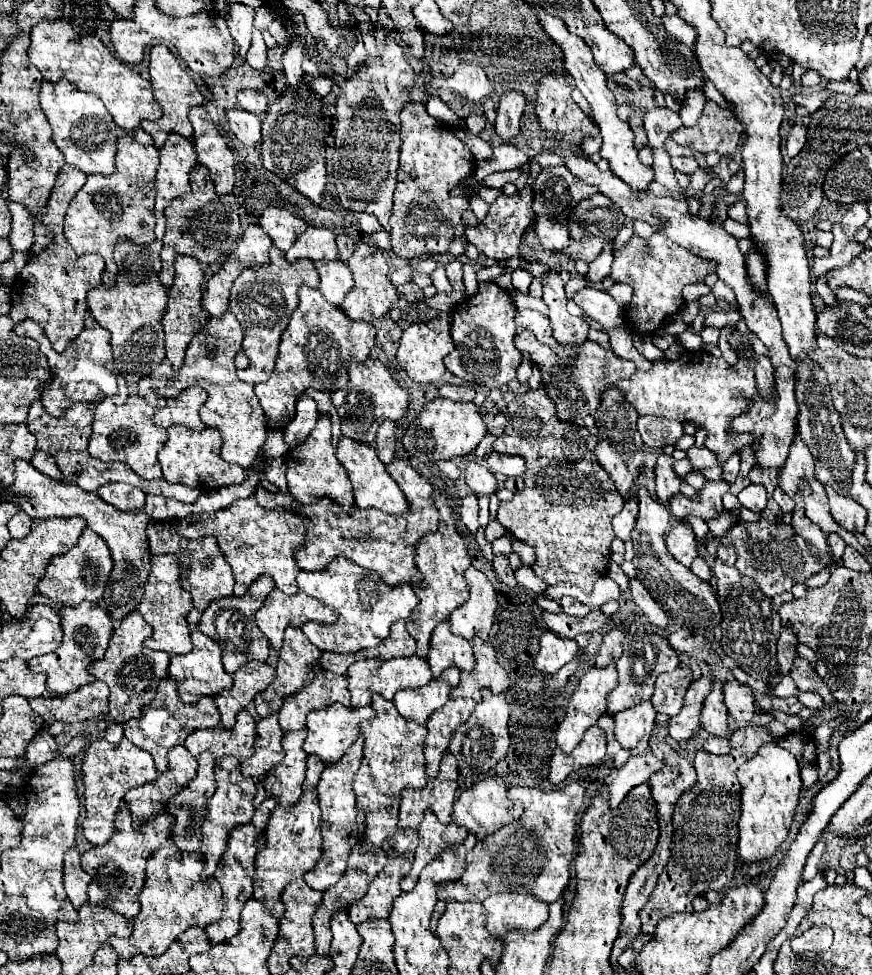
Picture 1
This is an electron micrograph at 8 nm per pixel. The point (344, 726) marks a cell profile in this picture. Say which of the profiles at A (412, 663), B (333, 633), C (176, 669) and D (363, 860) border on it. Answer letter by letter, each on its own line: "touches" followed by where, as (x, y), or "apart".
A: touches (361, 707)
B: apart
C: apart
D: apart

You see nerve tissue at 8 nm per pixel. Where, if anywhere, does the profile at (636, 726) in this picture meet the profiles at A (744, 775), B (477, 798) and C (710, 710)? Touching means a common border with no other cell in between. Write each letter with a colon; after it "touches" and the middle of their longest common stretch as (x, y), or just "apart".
A: apart
B: apart
C: apart

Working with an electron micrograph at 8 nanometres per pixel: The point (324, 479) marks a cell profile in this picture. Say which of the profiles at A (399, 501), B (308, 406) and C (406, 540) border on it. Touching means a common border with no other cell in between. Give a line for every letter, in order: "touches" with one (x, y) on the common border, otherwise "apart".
A: touches (346, 475)
B: touches (308, 434)
C: touches (331, 500)

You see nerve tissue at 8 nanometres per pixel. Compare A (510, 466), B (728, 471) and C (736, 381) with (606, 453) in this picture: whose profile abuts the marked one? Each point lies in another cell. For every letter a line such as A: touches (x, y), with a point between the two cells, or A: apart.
A: apart
B: apart
C: touches (626, 400)

